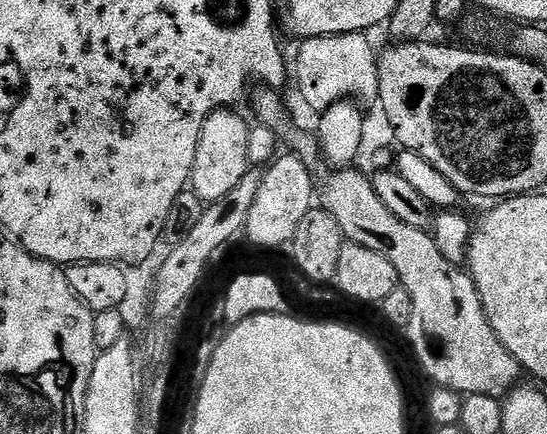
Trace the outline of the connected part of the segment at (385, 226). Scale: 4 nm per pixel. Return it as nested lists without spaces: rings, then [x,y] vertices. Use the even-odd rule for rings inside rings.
[[[338,167],[326,178],[320,181],[320,205],[327,209],[340,223],[340,231],[346,236],[351,245],[368,247],[388,259],[392,267],[396,267],[401,288],[412,295],[413,336],[417,341],[418,350],[422,355],[426,367],[430,373],[446,385],[458,386],[464,395],[492,395],[502,399],[510,390],[519,384],[520,366],[518,361],[500,343],[496,331],[486,318],[484,307],[480,303],[480,295],[474,286],[474,280],[470,278],[465,268],[448,263],[444,255],[440,255],[440,247],[436,247],[433,236],[427,230],[408,227],[408,224],[396,219],[388,207],[384,207],[380,195],[376,195],[373,180],[358,170],[358,167]]]

